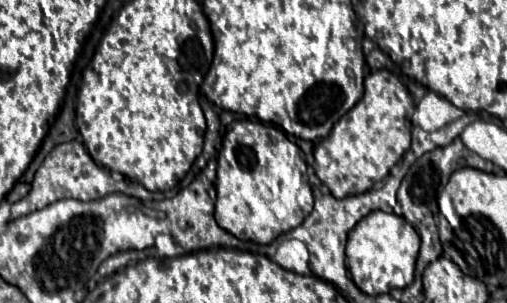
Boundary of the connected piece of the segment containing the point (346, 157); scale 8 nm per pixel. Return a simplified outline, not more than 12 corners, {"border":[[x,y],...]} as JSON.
{"border":[[383,68],[314,150],[335,198],[383,180],[411,144],[413,99]]}

